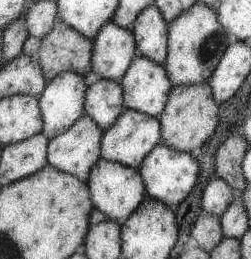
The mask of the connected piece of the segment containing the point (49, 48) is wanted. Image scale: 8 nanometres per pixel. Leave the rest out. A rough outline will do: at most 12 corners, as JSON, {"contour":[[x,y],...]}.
{"contour":[[59,19],[42,38],[49,81],[92,71],[94,41]]}

